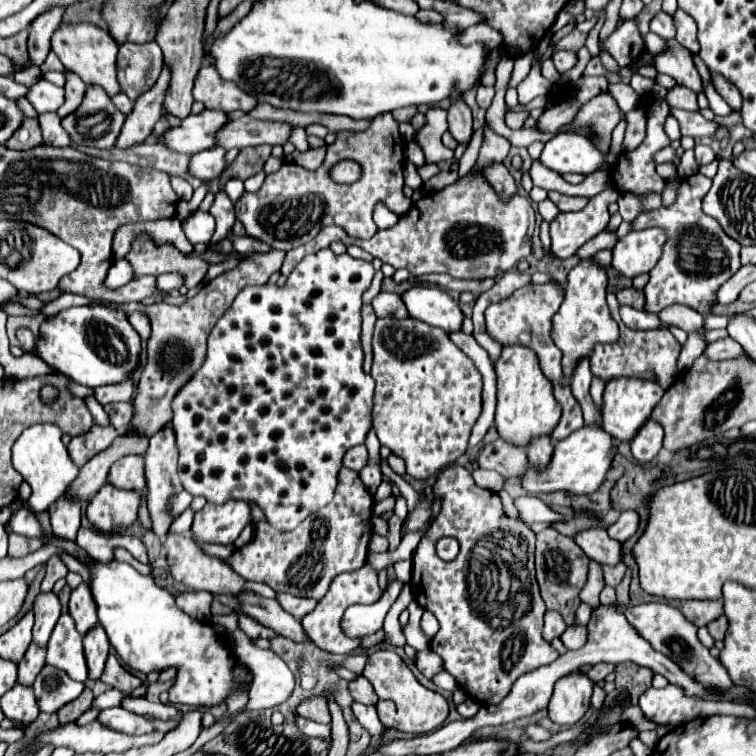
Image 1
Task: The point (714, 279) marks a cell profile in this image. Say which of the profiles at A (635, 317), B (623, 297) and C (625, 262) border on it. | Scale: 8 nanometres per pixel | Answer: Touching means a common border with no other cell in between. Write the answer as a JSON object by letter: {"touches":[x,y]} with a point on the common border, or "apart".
{"A":{"touches":[650,311]},"B":{"touches":[645,299]},"C":{"touches":[662,245]}}

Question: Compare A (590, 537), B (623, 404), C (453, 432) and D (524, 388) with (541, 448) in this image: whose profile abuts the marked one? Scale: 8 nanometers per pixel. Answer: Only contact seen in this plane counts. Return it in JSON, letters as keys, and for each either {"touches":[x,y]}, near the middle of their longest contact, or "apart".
{"A":"apart","B":"apart","C":"apart","D":{"touches":[536,437]}}

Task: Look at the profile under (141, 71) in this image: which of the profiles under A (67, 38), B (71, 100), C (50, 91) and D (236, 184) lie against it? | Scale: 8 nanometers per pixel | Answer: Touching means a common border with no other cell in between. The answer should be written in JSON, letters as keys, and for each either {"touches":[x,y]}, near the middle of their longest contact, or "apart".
{"A":{"touches":[115,69]},"B":"apart","C":"apart","D":"apart"}

